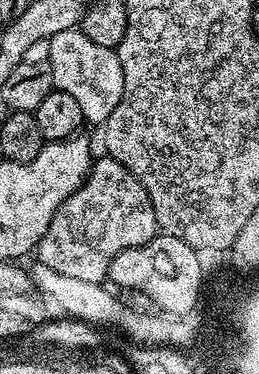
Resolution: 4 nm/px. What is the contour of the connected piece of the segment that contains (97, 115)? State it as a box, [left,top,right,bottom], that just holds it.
[48,31,124,123]

